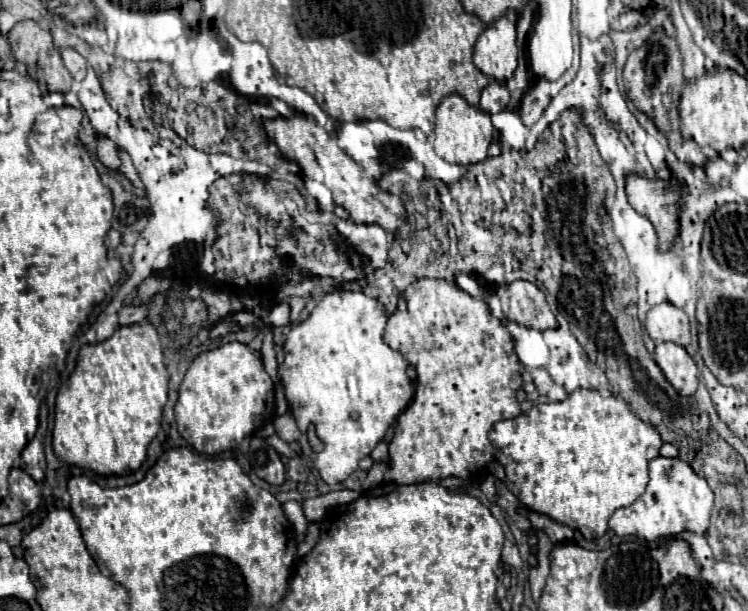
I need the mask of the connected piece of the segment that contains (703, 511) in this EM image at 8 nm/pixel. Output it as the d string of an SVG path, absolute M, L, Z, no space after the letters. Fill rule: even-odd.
M654 458L648 464L650 482L646 492L630 506L618 508L610 516L610 528L618 536L638 536L644 540L656 540L666 536L676 536L682 530L692 530L696 534L704 534L710 524L710 510L714 502L714 494L706 480L698 476L688 462L680 458Z

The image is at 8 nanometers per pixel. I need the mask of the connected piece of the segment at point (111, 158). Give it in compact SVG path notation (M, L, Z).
M100 138L98 140L98 148L96 148L96 156L98 160L106 166L106 168L112 168L116 170L120 166L120 158L118 158L118 148L112 140L108 138Z

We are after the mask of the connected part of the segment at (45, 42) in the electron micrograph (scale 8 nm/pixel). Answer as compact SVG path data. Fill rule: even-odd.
M22 20L18 22L10 32L8 32L8 42L12 48L12 56L16 62L22 62L28 66L28 74L36 80L36 82L44 82L48 92L68 92L72 86L72 76L66 70L66 66L62 64L60 52L54 48L52 44L52 36L48 30L42 30L34 20ZM22 46L24 46L24 58L22 58Z

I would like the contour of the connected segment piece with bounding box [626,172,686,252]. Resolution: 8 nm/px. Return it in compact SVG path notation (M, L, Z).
M628 174L626 176L626 196L628 196L628 202L630 206L646 216L656 232L658 232L658 244L662 248L662 252L666 252L666 248L672 248L676 238L678 238L678 232L680 232L680 214L682 214L682 208L684 208L684 182L680 182L676 176L670 176L668 180L666 178L660 178L660 176L654 176L654 178L648 178L644 174Z

